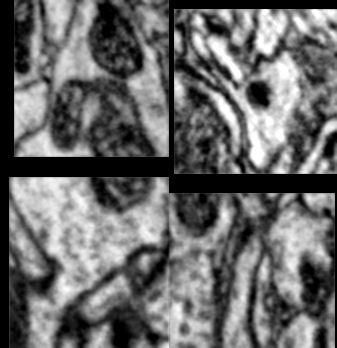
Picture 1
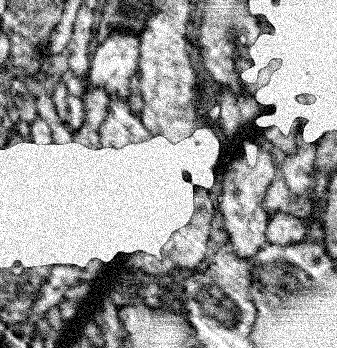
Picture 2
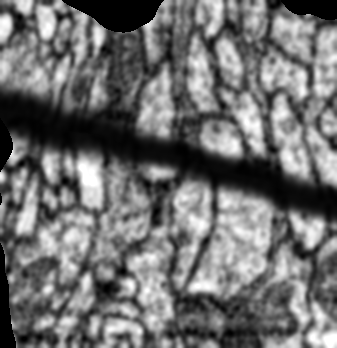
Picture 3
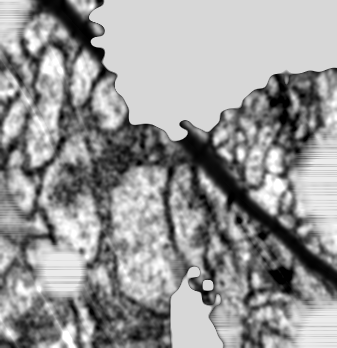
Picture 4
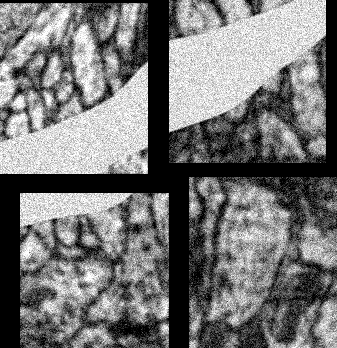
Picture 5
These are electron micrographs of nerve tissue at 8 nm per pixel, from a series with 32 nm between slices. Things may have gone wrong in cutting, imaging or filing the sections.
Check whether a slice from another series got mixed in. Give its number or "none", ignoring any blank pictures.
1

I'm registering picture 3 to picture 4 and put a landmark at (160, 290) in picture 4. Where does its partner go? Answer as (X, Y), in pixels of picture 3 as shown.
(225, 277)

